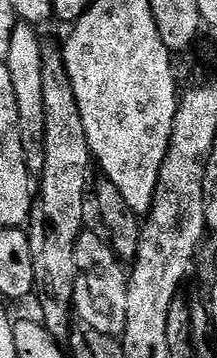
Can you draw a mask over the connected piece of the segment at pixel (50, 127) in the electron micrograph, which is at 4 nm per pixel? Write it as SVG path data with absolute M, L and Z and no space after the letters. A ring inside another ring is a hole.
M45 47L42 51L43 70L43 164L42 175L36 178L36 193L30 204L28 233L32 250L34 294L42 309L40 321L57 340L70 337L72 307L74 305L74 239L83 229L82 193L86 190L86 169L92 166L90 149L84 128L80 124L80 110L76 108L71 84L67 80L61 51Z

